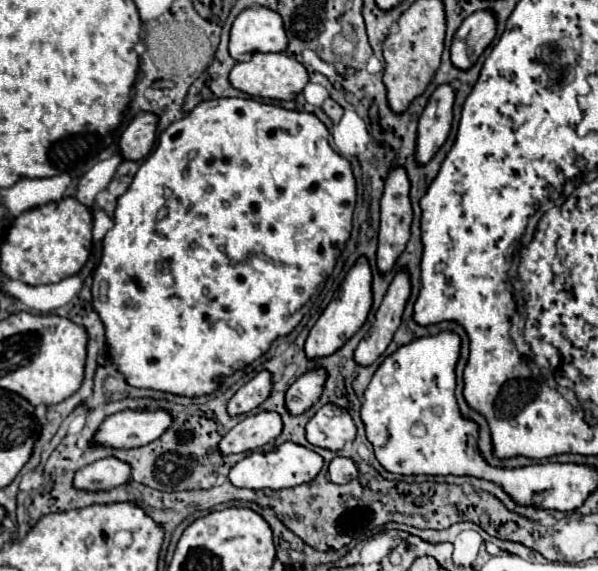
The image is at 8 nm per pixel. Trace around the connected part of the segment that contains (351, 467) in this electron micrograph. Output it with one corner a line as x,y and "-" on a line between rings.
333,458
329,464
329,480
333,484
347,484
357,478
357,468
349,458

